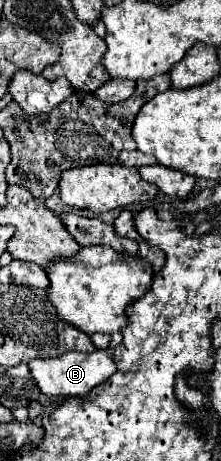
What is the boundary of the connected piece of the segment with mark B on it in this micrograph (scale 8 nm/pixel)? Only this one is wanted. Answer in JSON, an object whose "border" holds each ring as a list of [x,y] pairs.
{"border":[[[94,350],[94,352],[66,352],[58,358],[34,358],[28,362],[30,374],[36,380],[38,388],[48,396],[86,396],[94,386],[106,382],[114,372],[116,364],[112,356],[106,350]]]}

